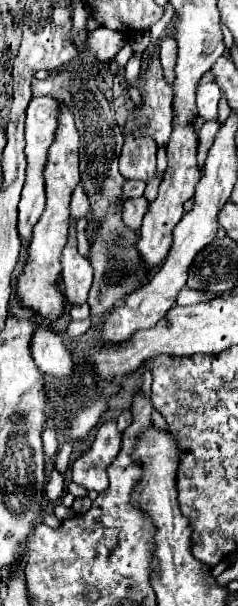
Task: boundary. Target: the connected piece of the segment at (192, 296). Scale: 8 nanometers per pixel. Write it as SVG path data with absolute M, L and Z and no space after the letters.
M184 288L184 290L178 294L178 304L180 304L180 306L198 304L198 302L204 302L204 300L210 300L210 296L206 296L206 294L200 292L200 290L188 290L188 288Z

